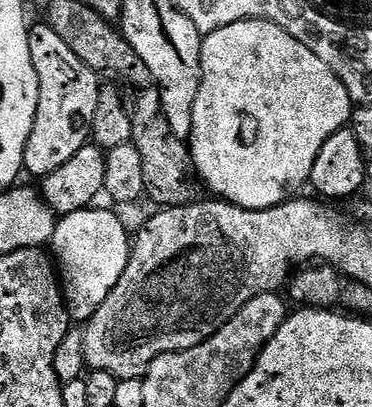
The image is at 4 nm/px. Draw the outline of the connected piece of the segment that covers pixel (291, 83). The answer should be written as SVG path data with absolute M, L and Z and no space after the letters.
M262 18L243 20L235 24L227 24L227 28L219 28L215 32L204 35L201 44L201 83L199 84L199 96L195 96L195 112L191 120L191 136L187 140L192 169L201 177L201 182L210 190L210 195L218 199L231 202L234 206L241 206L245 210L266 210L272 206L278 206L288 202L298 193L302 185L308 183L311 176L311 168L315 164L315 156L319 156L319 148L323 148L325 141L335 132L346 129L350 125L355 103L347 92L343 80L307 48L307 44L299 44L295 36L291 36L283 28L279 28L273 22L265 22Z

